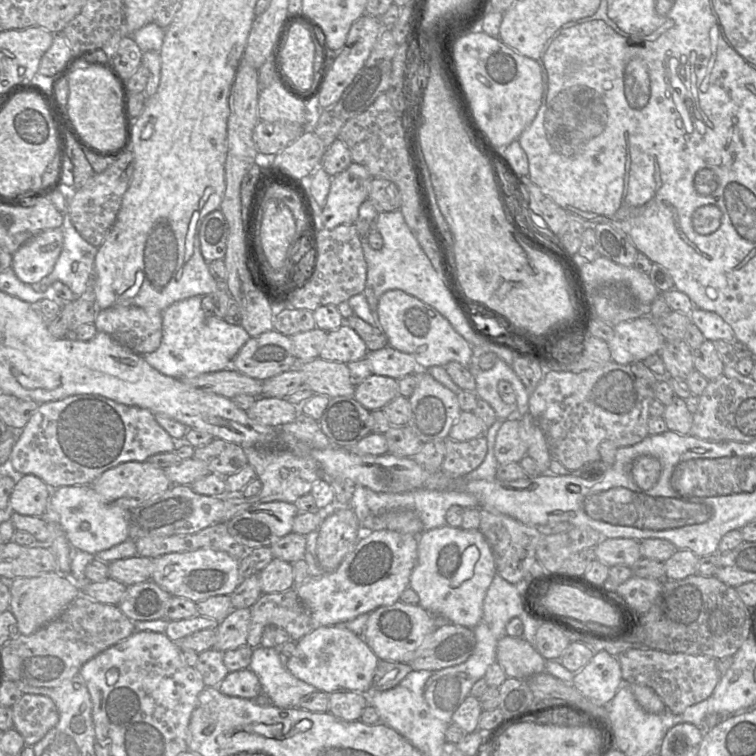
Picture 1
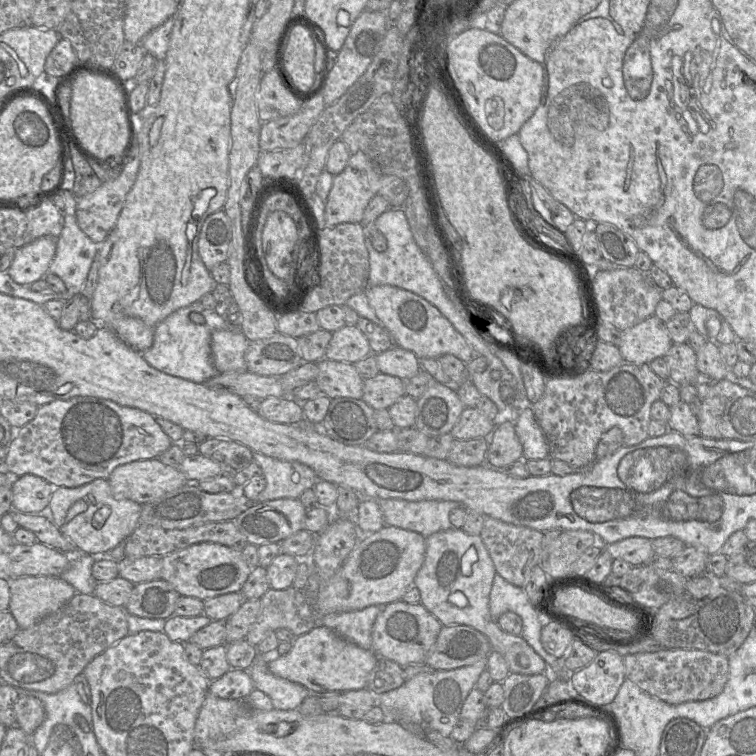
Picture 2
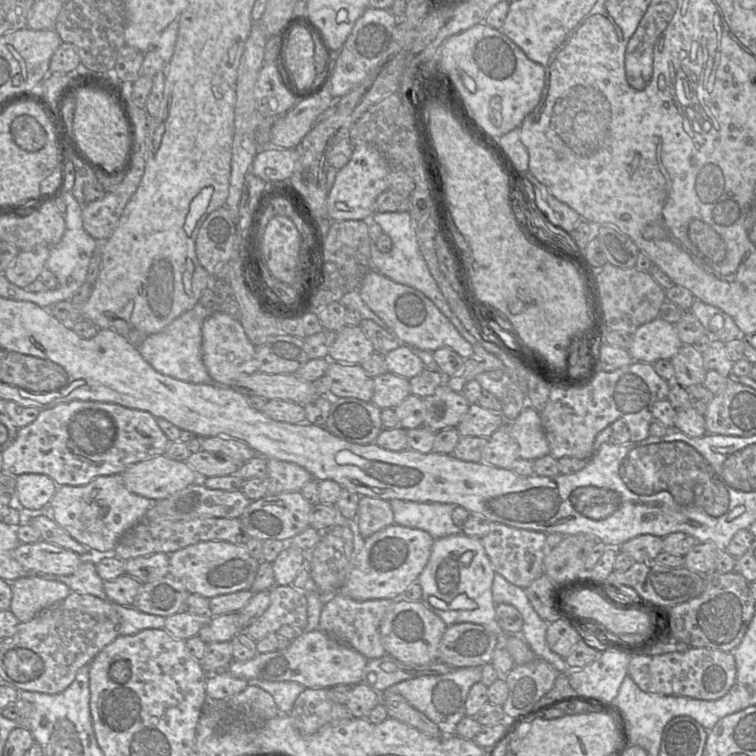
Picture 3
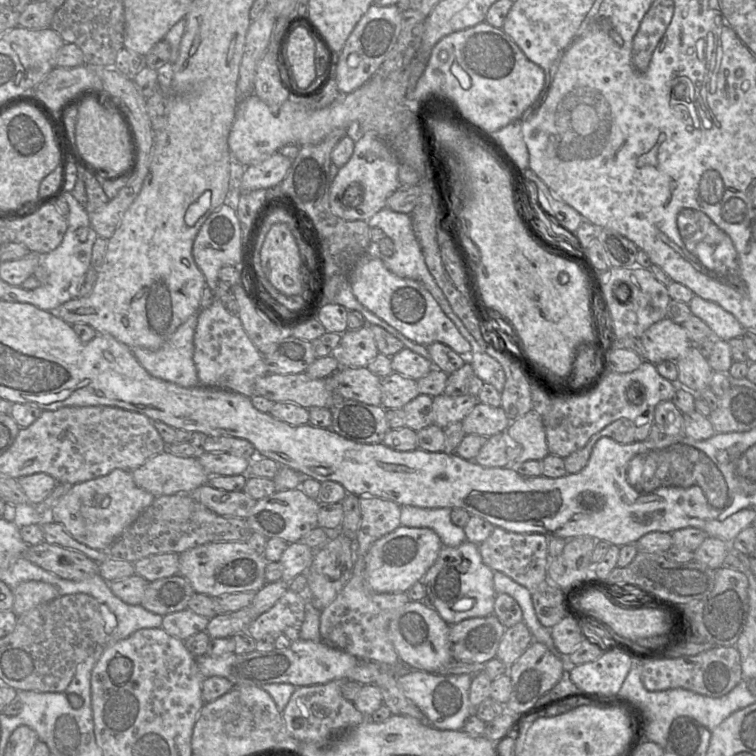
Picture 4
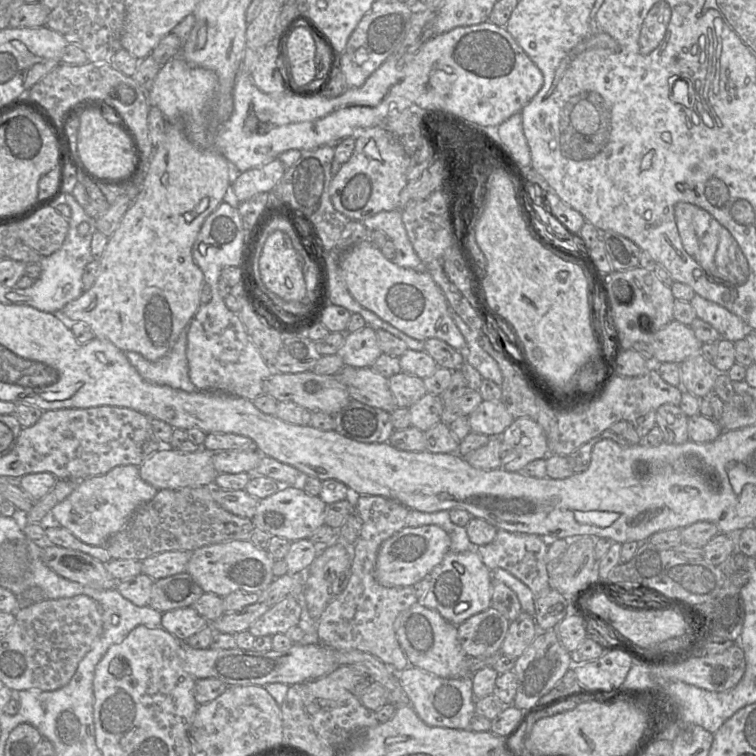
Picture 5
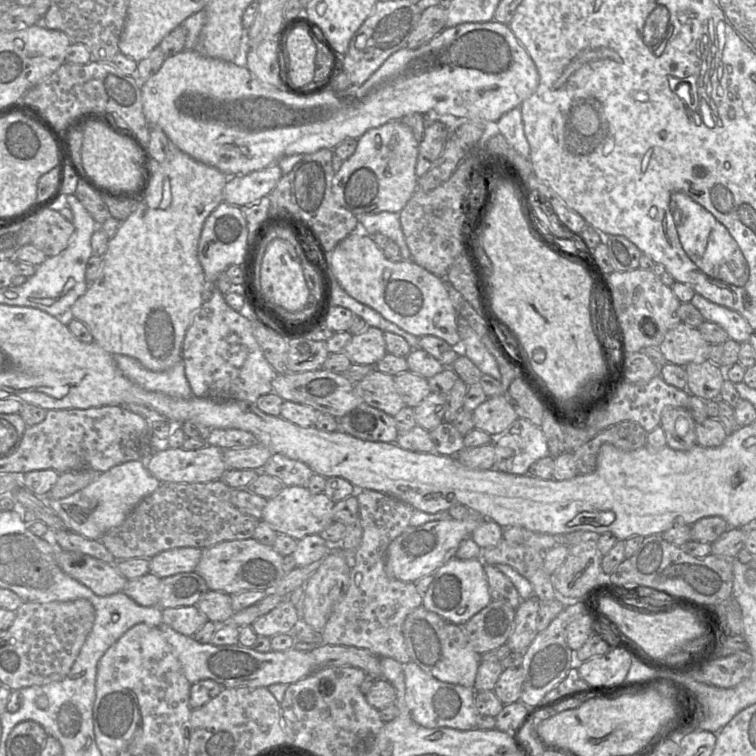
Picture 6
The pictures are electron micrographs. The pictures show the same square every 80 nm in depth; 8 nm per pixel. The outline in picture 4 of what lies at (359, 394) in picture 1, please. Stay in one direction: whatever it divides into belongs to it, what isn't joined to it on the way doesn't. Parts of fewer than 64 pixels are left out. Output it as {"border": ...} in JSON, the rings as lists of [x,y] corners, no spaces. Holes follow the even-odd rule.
{"border":[[[397,372],[381,378],[382,400],[385,409],[401,409],[420,393],[417,380],[405,377]]]}

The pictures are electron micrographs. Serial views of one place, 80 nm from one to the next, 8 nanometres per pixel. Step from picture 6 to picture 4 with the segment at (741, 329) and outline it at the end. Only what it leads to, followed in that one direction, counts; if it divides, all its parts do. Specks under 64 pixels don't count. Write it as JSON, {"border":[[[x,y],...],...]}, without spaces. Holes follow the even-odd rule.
{"border":[[[694,294],[689,307],[693,315],[699,317],[711,328],[715,339],[728,341],[743,336],[745,329],[740,322],[714,302],[704,300]]]}

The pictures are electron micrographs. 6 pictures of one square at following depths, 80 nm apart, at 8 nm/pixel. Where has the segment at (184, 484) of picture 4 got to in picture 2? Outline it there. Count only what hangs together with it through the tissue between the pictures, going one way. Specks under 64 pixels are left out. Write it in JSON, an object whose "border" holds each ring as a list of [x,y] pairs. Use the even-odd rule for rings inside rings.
{"border":[[[158,458],[120,465],[107,480],[115,497],[139,504],[157,499],[188,482],[178,467],[166,465]]]}

